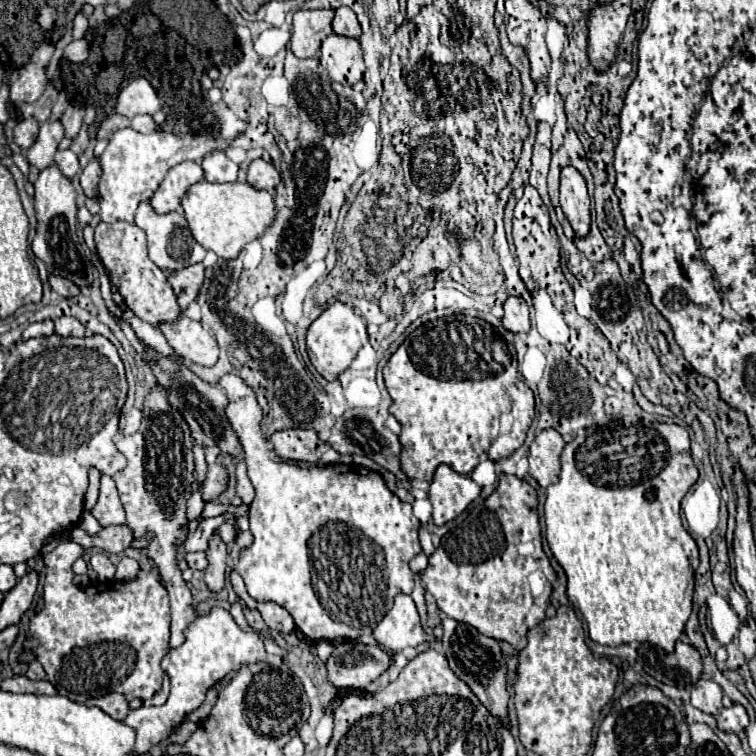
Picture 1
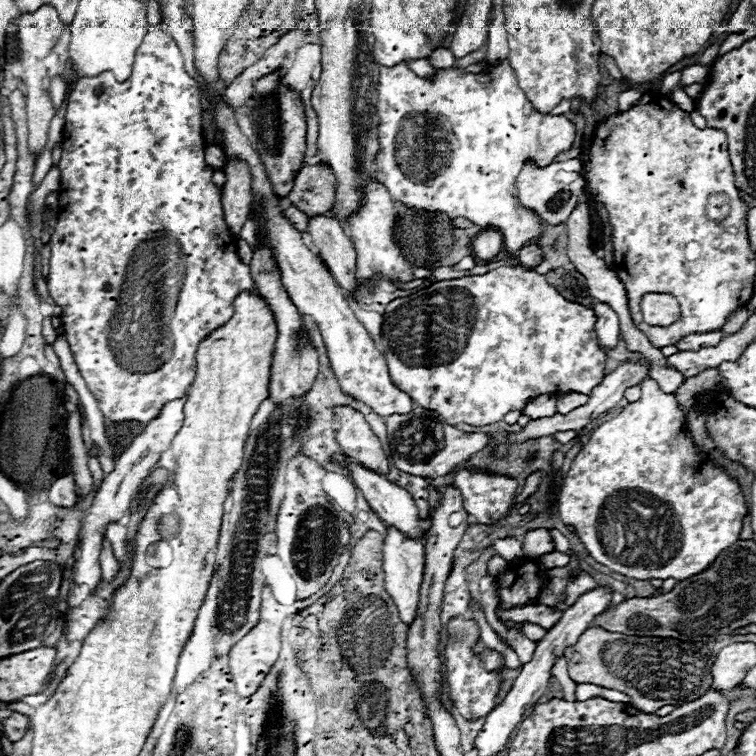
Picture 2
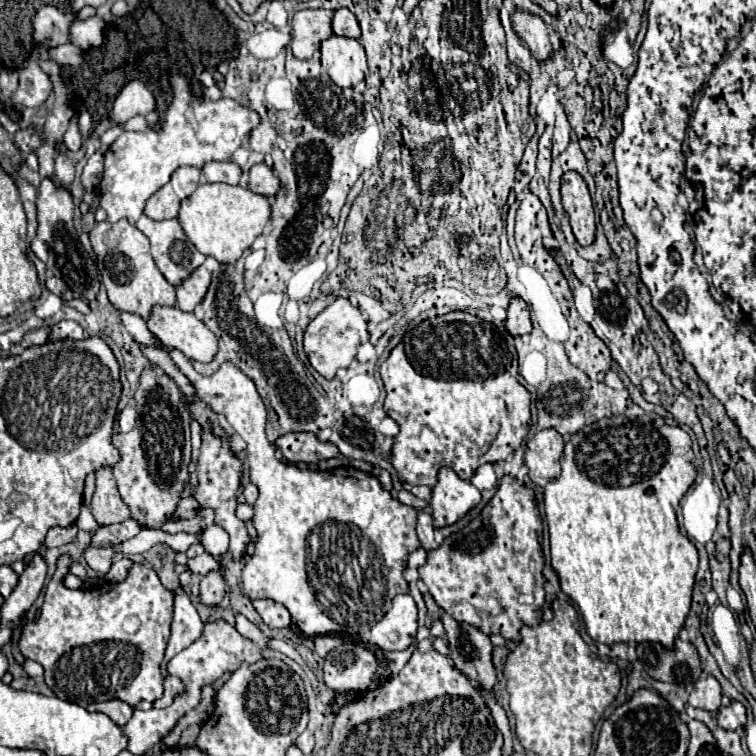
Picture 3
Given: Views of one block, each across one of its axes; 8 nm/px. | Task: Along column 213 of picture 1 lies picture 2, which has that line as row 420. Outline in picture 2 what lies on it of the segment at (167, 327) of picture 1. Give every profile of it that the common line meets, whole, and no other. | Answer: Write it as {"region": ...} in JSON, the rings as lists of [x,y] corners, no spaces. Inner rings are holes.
{"region":[[[336,406],[332,410],[336,418],[336,440],[342,454],[368,470],[388,474],[388,458],[362,412],[350,406]]]}

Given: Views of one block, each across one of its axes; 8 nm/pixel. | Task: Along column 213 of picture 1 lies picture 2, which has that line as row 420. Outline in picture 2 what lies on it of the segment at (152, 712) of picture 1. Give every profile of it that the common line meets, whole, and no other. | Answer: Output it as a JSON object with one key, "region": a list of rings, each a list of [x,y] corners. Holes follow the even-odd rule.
{"region":[[[644,380],[640,384],[642,388],[642,398],[634,404],[628,404],[616,418],[604,422],[602,426],[598,426],[592,436],[588,438],[588,442],[582,446],[582,450],[576,454],[576,458],[572,460],[570,464],[570,470],[562,482],[562,490],[560,490],[560,500],[558,500],[558,512],[560,512],[560,518],[562,522],[566,524],[572,524],[578,532],[578,538],[580,542],[584,544],[584,548],[588,550],[588,554],[602,566],[608,566],[612,572],[618,572],[618,574],[624,574],[628,578],[636,578],[636,580],[652,580],[652,578],[674,578],[674,580],[686,580],[698,572],[702,572],[704,568],[708,568],[716,556],[726,550],[728,546],[732,546],[738,538],[740,538],[740,528],[742,528],[742,518],[746,516],[748,512],[748,506],[746,506],[746,500],[744,500],[744,494],[742,494],[742,488],[740,484],[730,478],[730,474],[722,468],[722,466],[716,466],[708,460],[706,454],[702,454],[694,442],[692,442],[692,436],[690,436],[690,430],[688,430],[688,424],[686,424],[686,416],[682,412],[682,406],[676,402],[674,394],[666,394],[660,390],[660,386],[654,382],[654,380]]]}

